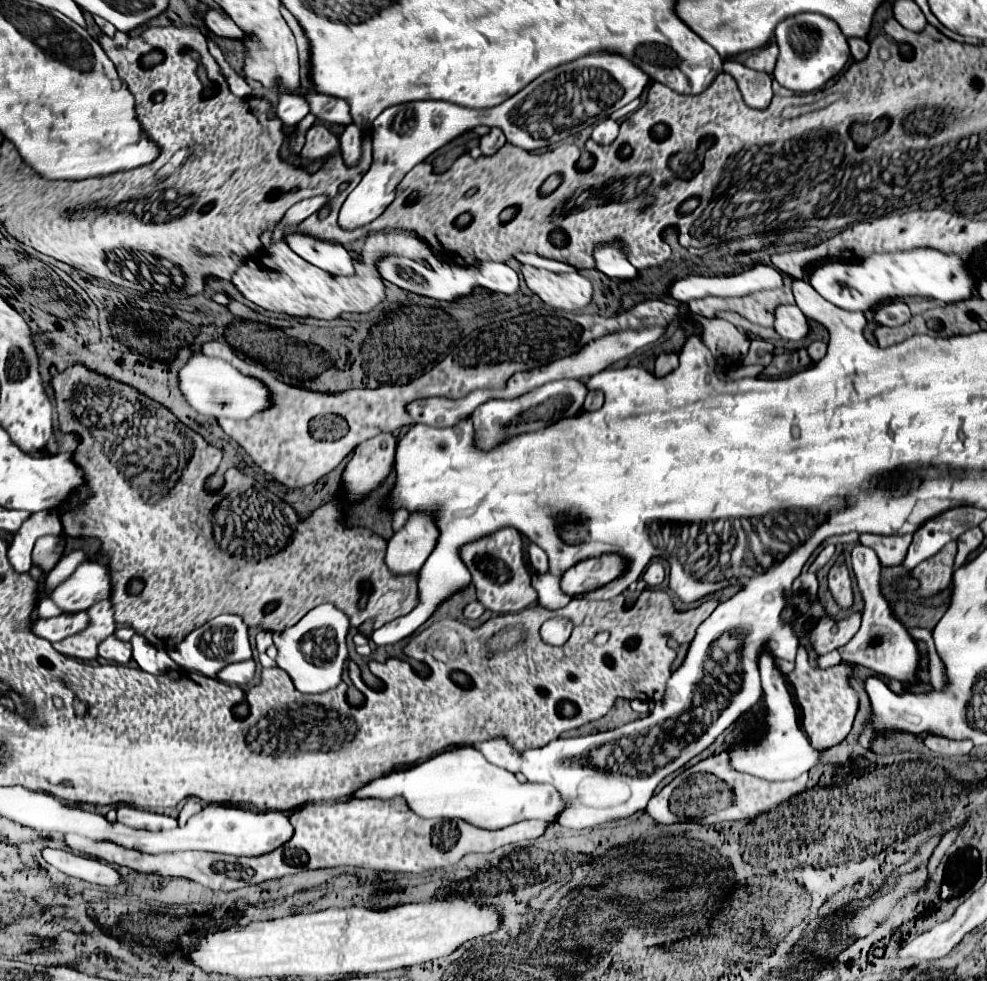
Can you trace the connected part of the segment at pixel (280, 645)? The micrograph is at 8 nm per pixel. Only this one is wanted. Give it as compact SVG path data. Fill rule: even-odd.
M329 603L317 605L299 623L281 633L275 633L275 645L279 649L277 665L291 675L295 687L301 693L321 693L331 687L337 687L341 683L343 667L347 661L349 629L349 617L343 611Z

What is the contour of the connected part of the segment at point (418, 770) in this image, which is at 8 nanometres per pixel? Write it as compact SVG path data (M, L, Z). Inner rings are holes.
M455 747L449 751L443 751L423 763L417 763L409 769L399 769L389 775L377 777L365 787L355 791L355 797L379 797L379 799L393 799L395 795L405 797L407 805L419 815L419 817L439 817L439 819L463 819L479 829L503 829L507 825L513 825L523 819L543 819L543 821L555 821L557 811L561 811L561 799L553 785L549 783L521 783L513 773L509 773L503 767L497 767L489 763L475 747Z

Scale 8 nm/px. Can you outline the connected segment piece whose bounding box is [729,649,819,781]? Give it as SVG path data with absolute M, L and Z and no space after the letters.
M767 649L761 651L758 664L766 708L765 733L761 741L735 743L729 749L731 765L741 773L753 773L755 777L767 777L767 781L795 779L817 763L819 751L813 749L811 743L807 741L807 735L799 725L793 695L787 688L785 677L777 668L773 655Z

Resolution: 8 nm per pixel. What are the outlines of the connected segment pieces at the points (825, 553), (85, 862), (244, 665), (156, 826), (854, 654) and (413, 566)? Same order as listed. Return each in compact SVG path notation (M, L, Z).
M827 545L821 553L819 553L819 557L813 561L813 565L809 567L809 571L813 571L813 573L817 573L819 569L821 569L833 556L835 553L834 545Z
M43 849L43 857L47 863L51 863L69 877L77 877L101 887L115 887L121 883L121 875L105 861L75 855L71 851L61 849Z
M249 659L249 661L227 665L225 669L221 669L217 673L217 677L223 683L233 683L233 685L239 685L241 687L241 685L247 685L253 679L253 673L255 673L255 661Z
M117 805L117 821L125 823L129 827L153 829L153 831L177 827L177 819L167 817L167 815L159 815L159 813L151 813L151 811L143 811L133 805Z
M857 543L851 553L851 563L853 563L853 571L855 571L859 589L865 599L865 611L863 611L861 629L855 633L855 637L847 645L839 649L843 661L859 663L887 679L895 679L899 683L913 685L917 681L917 671L919 671L919 649L917 649L915 639L907 633L907 629L897 619L893 619L891 609L879 591L881 563L875 551Z
M411 513L409 523L397 531L387 547L385 565L393 575L415 575L437 543L437 527L431 515Z

